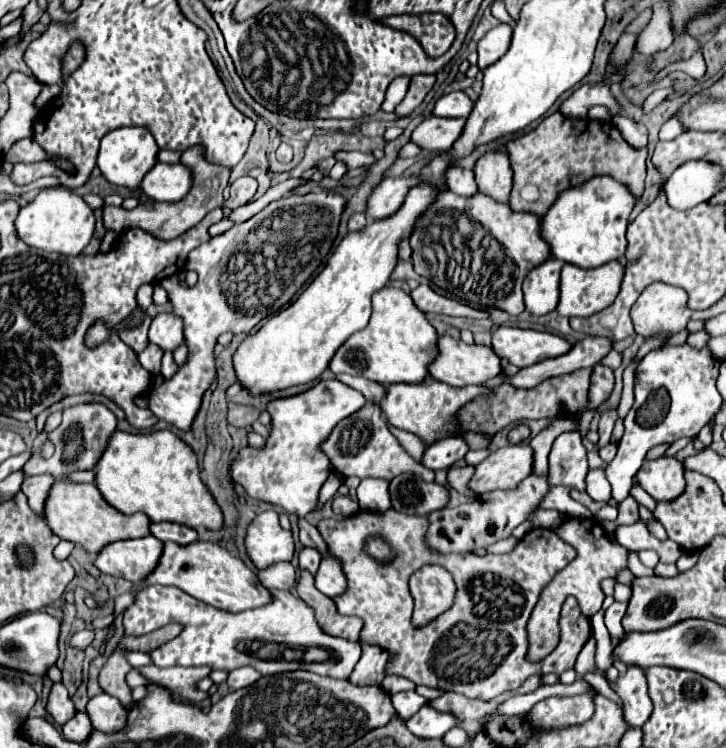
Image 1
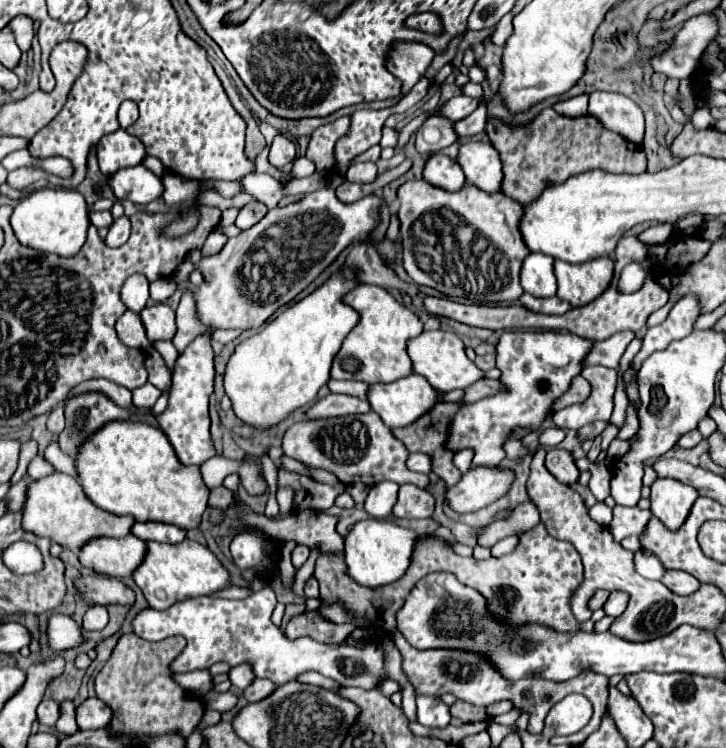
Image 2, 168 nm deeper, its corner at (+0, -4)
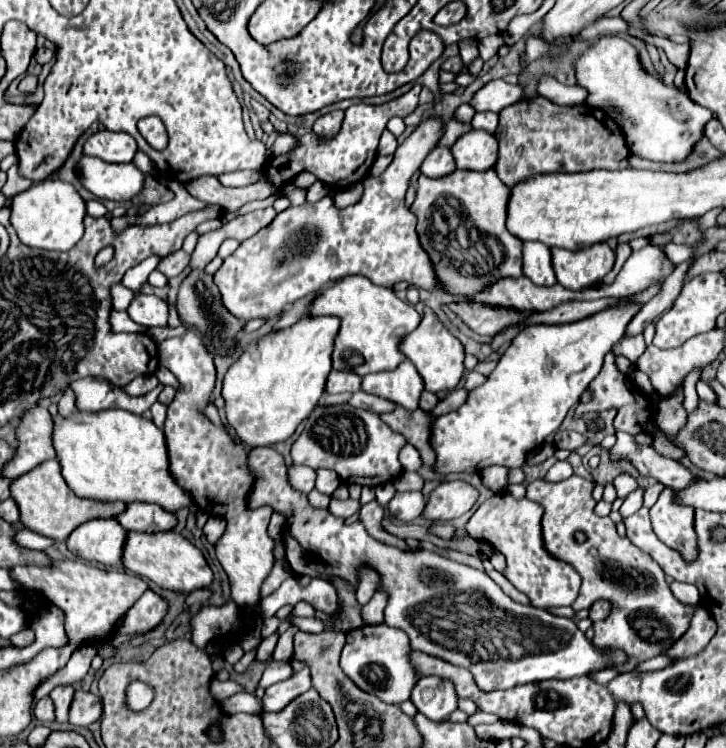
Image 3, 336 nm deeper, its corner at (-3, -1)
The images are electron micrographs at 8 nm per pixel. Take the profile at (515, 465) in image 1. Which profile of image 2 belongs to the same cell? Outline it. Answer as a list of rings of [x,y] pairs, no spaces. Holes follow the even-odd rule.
[[[474,467],[474,469],[470,469],[470,473],[462,475],[462,479],[454,487],[446,489],[446,501],[448,501],[450,509],[456,513],[474,513],[474,511],[494,503],[502,495],[506,495],[512,479],[514,479],[514,475],[500,467],[494,467],[494,469],[492,467]]]

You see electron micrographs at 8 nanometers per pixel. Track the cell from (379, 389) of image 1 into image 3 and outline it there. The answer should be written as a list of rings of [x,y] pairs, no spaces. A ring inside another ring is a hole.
[[[333,370],[327,378],[327,388],[329,394],[339,394],[339,392],[357,392],[361,390],[361,378],[351,372],[337,372]]]

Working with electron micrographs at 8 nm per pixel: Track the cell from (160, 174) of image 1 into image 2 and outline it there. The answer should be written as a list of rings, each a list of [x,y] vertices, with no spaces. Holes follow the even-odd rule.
[[[134,165],[118,169],[108,177],[108,185],[116,199],[132,201],[136,205],[146,205],[162,197],[162,181],[150,173],[144,165]]]

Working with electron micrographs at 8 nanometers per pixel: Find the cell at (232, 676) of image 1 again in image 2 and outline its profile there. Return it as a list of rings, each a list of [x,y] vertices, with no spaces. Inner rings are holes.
[[[256,679],[246,691],[244,691],[244,697],[254,703],[254,701],[262,701],[266,699],[270,693],[274,693],[278,689],[276,683],[272,683],[270,679]]]

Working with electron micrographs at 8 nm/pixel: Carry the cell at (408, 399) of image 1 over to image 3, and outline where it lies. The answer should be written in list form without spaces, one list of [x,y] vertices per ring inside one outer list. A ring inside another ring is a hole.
[[[409,360],[403,362],[397,370],[367,374],[361,386],[365,392],[385,398],[405,410],[417,410],[421,392],[425,390],[423,378]]]

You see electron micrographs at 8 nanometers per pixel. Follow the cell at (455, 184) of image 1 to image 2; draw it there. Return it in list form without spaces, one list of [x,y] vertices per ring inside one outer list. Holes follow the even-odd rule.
[[[434,153],[428,157],[422,175],[430,185],[442,187],[446,191],[458,191],[466,183],[460,165],[452,157],[442,153]]]

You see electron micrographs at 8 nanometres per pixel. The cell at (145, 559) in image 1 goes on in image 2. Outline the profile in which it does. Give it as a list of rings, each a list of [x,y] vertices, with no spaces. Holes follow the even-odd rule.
[[[134,535],[120,539],[94,537],[82,545],[82,549],[78,551],[78,561],[100,575],[122,579],[134,573],[138,561],[142,561],[144,555],[146,543]]]

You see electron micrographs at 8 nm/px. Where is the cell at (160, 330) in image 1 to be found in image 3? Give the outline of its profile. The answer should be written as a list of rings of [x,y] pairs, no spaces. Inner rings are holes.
[[[139,294],[131,306],[127,308],[129,316],[145,326],[145,328],[155,328],[155,326],[167,326],[167,318],[169,318],[169,306],[165,300],[157,298],[157,296],[147,296],[147,294]]]

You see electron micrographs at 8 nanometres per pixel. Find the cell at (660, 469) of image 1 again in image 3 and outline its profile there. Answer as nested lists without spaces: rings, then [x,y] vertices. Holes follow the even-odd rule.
[[[665,488],[651,508],[651,524],[655,534],[671,548],[679,550],[687,560],[697,556],[697,536],[693,530],[693,514],[687,506],[673,506],[675,490]]]

